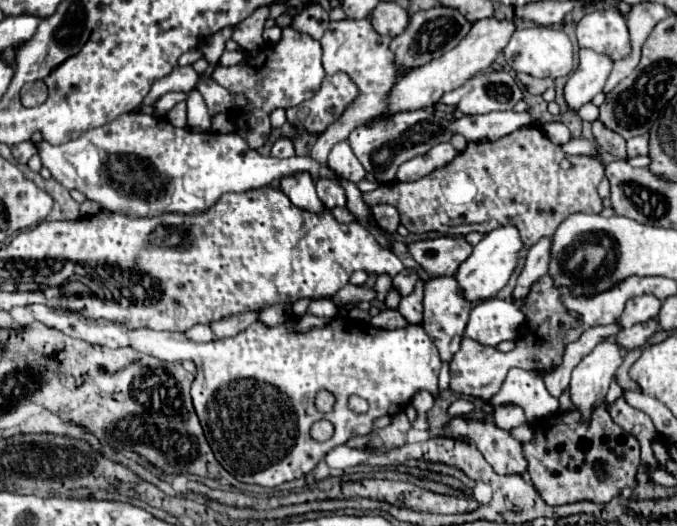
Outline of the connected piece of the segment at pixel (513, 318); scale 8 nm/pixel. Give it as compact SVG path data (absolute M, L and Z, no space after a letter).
M494 297L478 303L472 309L464 335L482 345L496 347L502 341L514 339L522 323L524 323L522 313L510 301Z

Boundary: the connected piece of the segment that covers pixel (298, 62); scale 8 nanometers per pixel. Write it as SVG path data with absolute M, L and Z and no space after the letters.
M292 27L282 29L282 39L274 45L262 47L256 55L244 57L238 65L232 67L222 67L216 65L212 71L212 79L226 87L234 95L244 95L248 99L246 107L236 109L236 115L240 119L234 121L234 133L242 135L250 147L260 149L268 137L268 119L270 113L278 107L294 107L300 105L306 99L312 99L318 93L318 87L324 79L324 69L322 69L322 49L316 39L310 39L310 35L302 35L300 31L294 31Z

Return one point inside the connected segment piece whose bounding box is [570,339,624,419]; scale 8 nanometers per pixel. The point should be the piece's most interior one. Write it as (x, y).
(591, 378)

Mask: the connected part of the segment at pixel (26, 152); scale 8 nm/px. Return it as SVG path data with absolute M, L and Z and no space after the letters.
M30 141L20 143L20 145L12 151L12 155L14 155L14 159L16 159L18 163L26 163L34 153L36 153L36 145L32 145Z

